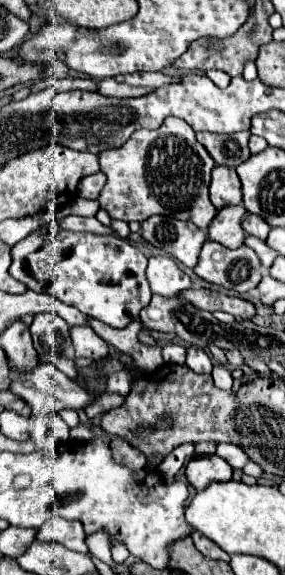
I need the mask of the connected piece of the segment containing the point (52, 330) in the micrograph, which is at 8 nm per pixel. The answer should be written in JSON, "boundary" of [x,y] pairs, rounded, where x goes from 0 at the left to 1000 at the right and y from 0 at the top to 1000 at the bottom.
{"boundary":[[[133,546],[105,567],[126,612],[147,616],[211,616],[246,595],[246,567],[204,553],[204,546]]]}

